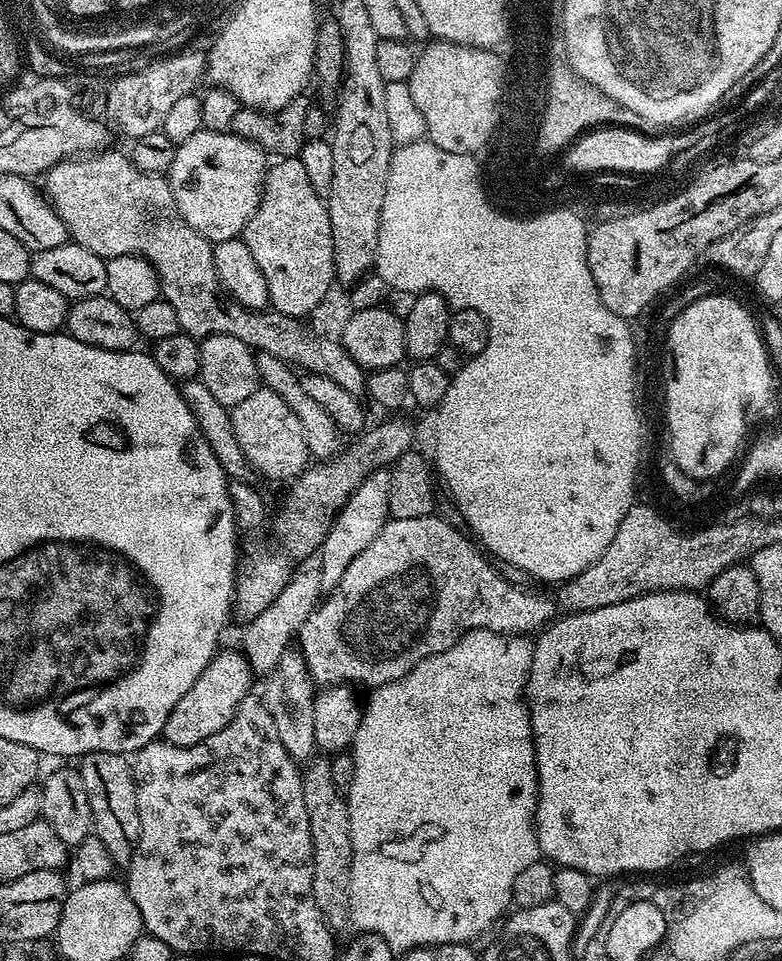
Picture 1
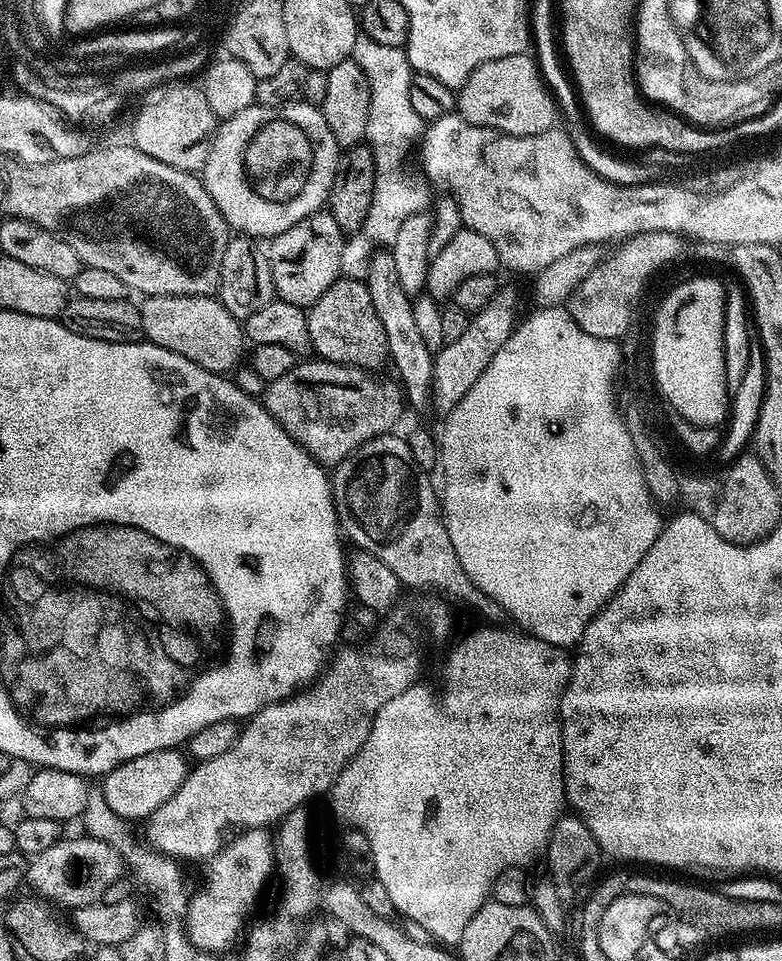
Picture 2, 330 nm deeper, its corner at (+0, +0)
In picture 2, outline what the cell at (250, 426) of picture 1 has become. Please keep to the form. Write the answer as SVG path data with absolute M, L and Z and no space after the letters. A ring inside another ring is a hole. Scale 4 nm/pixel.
M308 358L294 365L290 374L282 374L282 378L267 381L262 403L264 409L284 427L286 434L290 434L290 438L309 452L319 464L335 466L341 464L351 452L358 451L367 440L391 433L400 411L406 408L401 389L395 383L379 384L368 376L371 375L365 369L352 368L349 364Z

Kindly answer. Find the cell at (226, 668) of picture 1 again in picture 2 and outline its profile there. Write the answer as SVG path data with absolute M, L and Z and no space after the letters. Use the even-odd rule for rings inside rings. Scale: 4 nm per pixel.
M180 750L151 752L120 764L113 772L103 777L102 789L106 803L115 814L126 821L147 821L152 812L158 810L158 806L174 798L178 786L182 786L182 782L188 776L190 764L186 756L184 761L183 755L185 756L185 753Z

